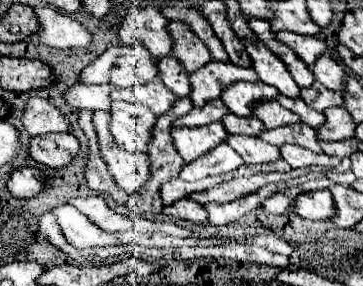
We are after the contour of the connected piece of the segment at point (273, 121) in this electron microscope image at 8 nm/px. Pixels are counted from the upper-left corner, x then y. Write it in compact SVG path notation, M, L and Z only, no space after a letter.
M268 101L268 103L258 105L254 109L254 117L258 117L266 125L266 129L276 129L280 125L292 125L300 121L296 113L290 113L288 109L278 105L278 101Z

